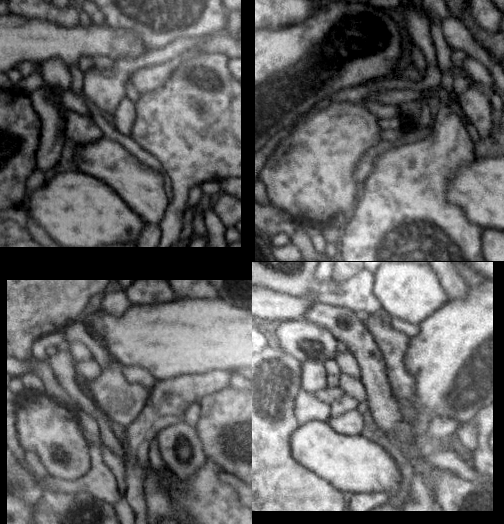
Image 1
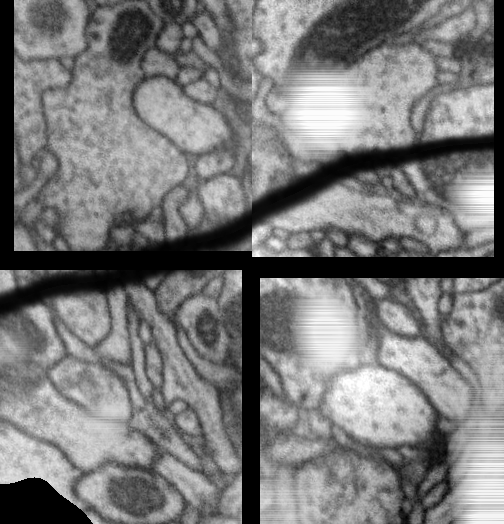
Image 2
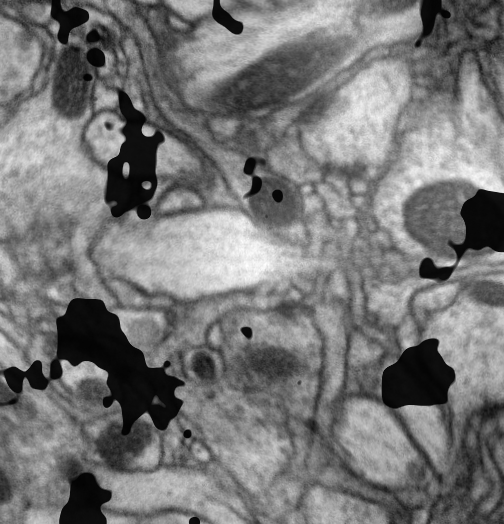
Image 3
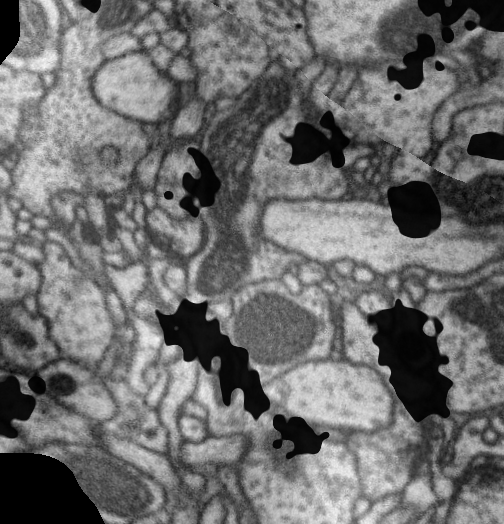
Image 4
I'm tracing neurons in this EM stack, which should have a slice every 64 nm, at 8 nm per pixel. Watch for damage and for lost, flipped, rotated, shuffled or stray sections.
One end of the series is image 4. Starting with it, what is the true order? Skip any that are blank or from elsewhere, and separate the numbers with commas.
4, 2, 1, 3

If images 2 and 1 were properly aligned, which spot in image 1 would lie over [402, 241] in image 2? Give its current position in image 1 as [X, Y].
[99, 64]

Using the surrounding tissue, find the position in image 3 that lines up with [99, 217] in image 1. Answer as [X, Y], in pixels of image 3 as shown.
[385, 451]

